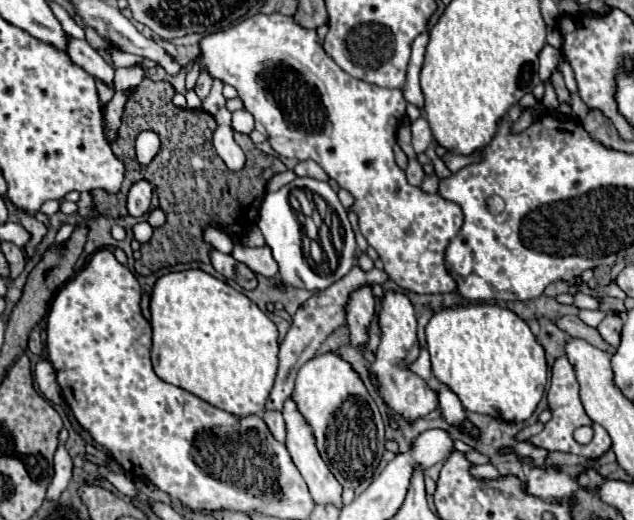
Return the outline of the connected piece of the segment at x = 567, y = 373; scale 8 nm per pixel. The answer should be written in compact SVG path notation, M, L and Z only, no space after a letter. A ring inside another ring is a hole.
M563 355L559 357L553 367L551 367L551 385L563 385L563 389L549 389L547 397L549 397L549 409L553 411L553 417L545 423L543 431L539 435L533 435L529 441L535 445L535 447L541 447L541 449L549 449L549 451L565 451L565 453L575 453L575 455L581 455L581 457L601 457L609 447L611 447L611 437L609 433L597 425L597 423L591 423L589 415L585 413L583 409L583 403L579 399L579 383L577 383L577 377L575 377L575 369L573 365L569 363L569 359ZM581 425L591 425L593 427L593 439L591 443L587 445L581 445L575 441L573 437L573 431Z

